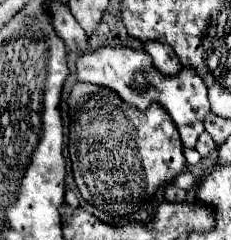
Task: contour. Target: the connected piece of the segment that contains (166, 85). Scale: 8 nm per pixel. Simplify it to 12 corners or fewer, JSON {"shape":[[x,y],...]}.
{"shape":[[105,46],[77,60],[77,80],[145,110],[159,102],[185,148],[211,112],[191,68],[163,76],[145,50]]}

